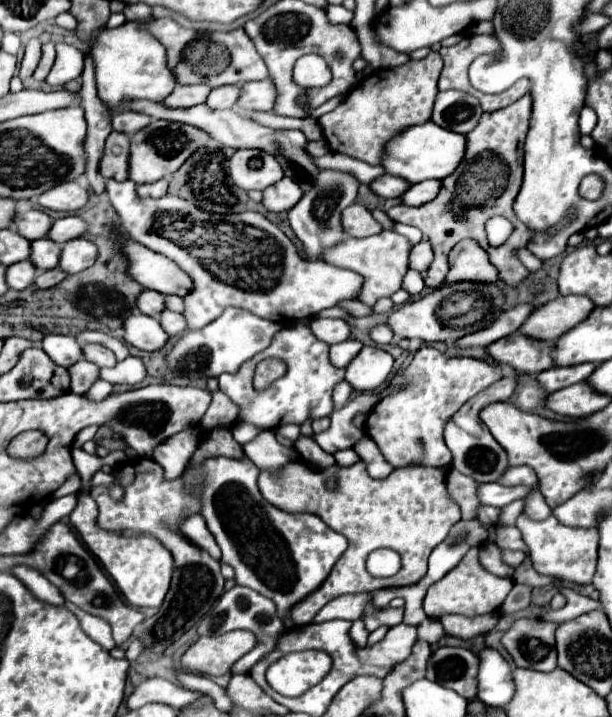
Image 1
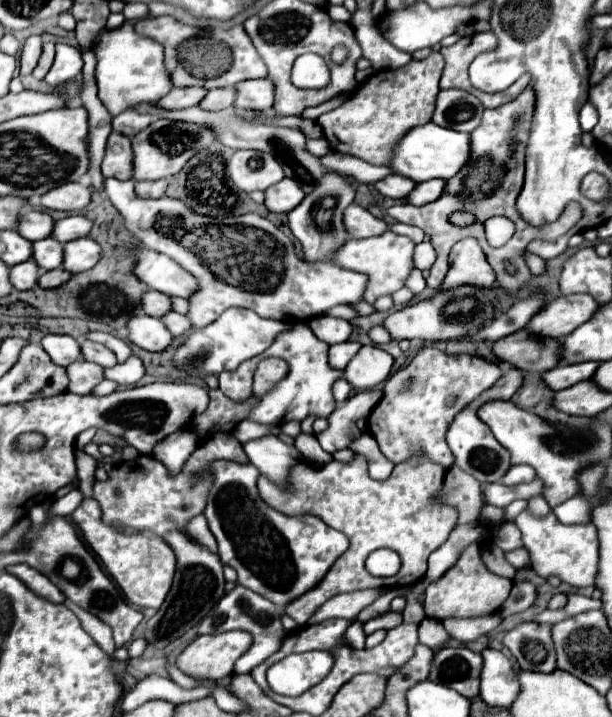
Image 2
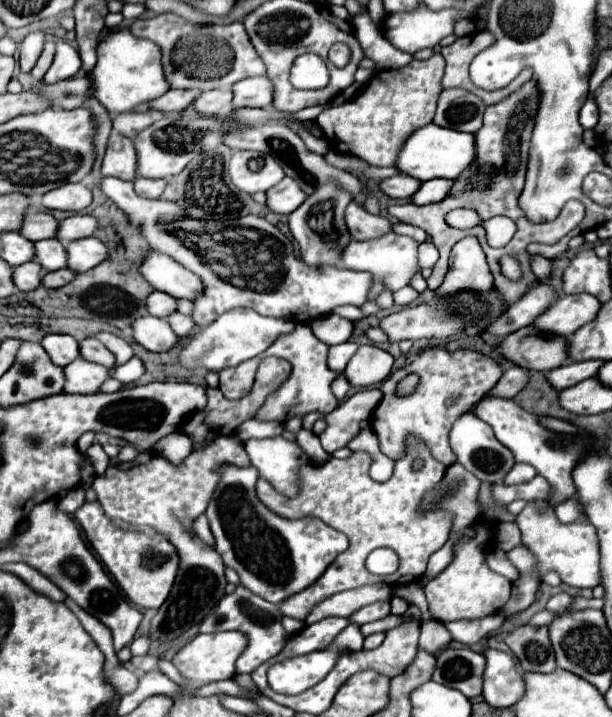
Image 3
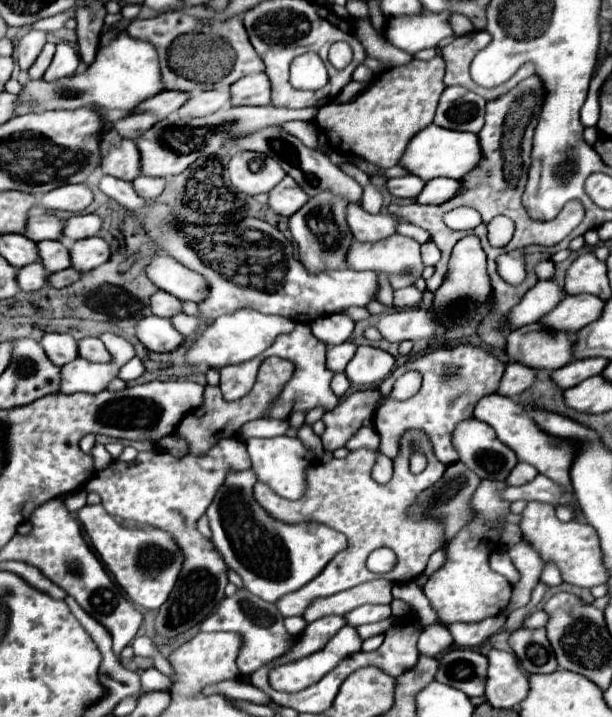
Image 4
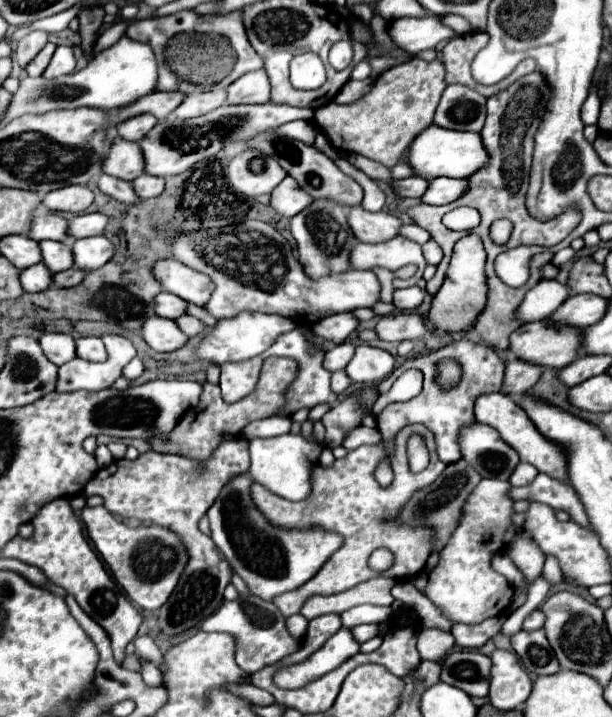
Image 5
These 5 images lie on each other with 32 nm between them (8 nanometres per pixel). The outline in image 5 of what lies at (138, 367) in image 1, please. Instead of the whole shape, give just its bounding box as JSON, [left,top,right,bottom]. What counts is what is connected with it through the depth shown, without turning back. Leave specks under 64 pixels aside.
[122,358,144,380]

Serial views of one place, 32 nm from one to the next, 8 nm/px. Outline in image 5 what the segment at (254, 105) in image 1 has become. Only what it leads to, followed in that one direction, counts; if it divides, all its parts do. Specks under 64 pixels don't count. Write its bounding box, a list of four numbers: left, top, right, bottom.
[228,70,270,104]

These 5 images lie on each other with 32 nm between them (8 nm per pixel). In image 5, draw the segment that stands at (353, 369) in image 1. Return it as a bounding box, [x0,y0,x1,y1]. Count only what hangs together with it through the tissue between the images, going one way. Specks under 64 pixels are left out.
[346,344,394,384]

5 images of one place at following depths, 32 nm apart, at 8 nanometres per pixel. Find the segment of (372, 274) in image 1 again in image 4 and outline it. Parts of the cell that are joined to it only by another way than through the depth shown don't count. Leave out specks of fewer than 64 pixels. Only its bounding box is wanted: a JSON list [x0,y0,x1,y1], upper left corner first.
[346,234,424,290]

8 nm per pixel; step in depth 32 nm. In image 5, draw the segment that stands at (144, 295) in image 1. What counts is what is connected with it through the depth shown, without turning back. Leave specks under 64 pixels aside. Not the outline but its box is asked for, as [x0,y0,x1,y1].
[154,292,186,318]

